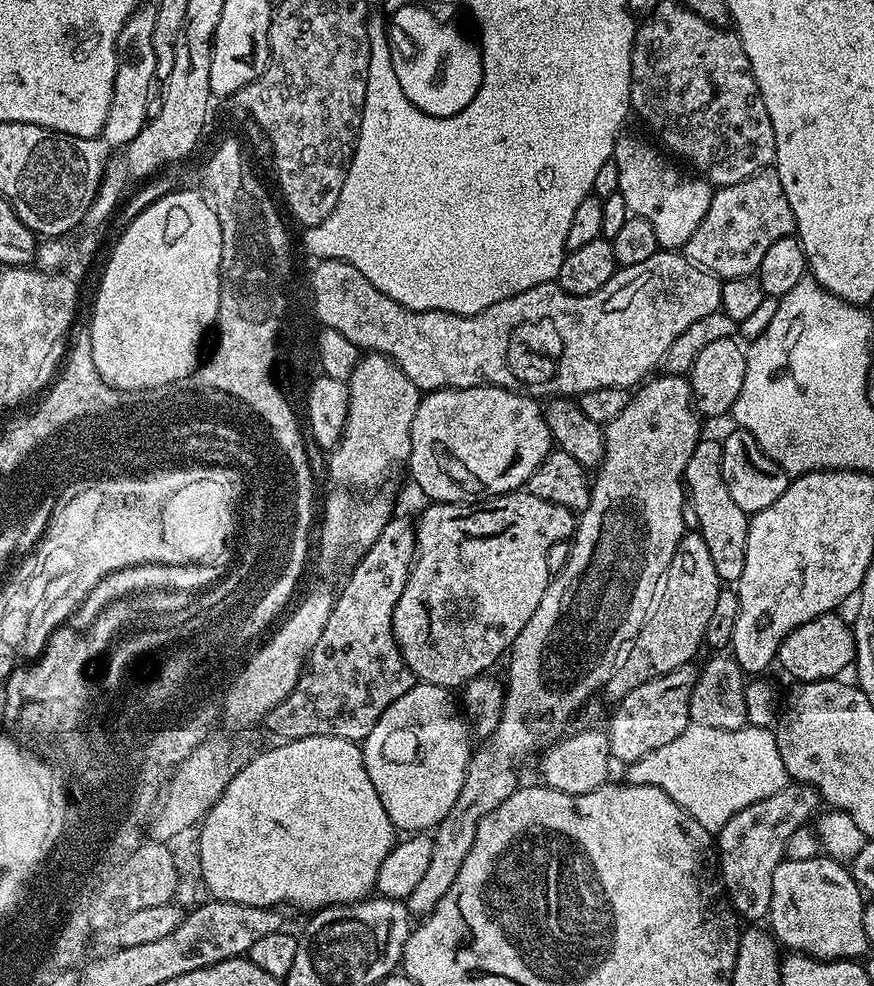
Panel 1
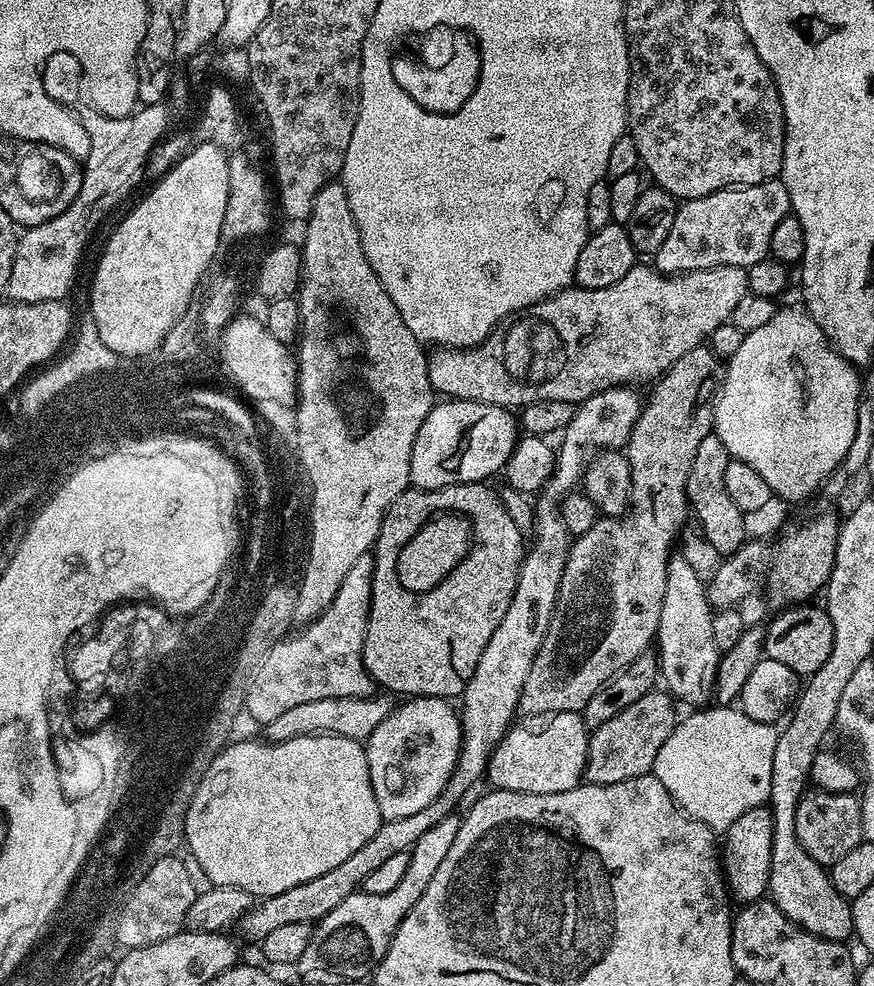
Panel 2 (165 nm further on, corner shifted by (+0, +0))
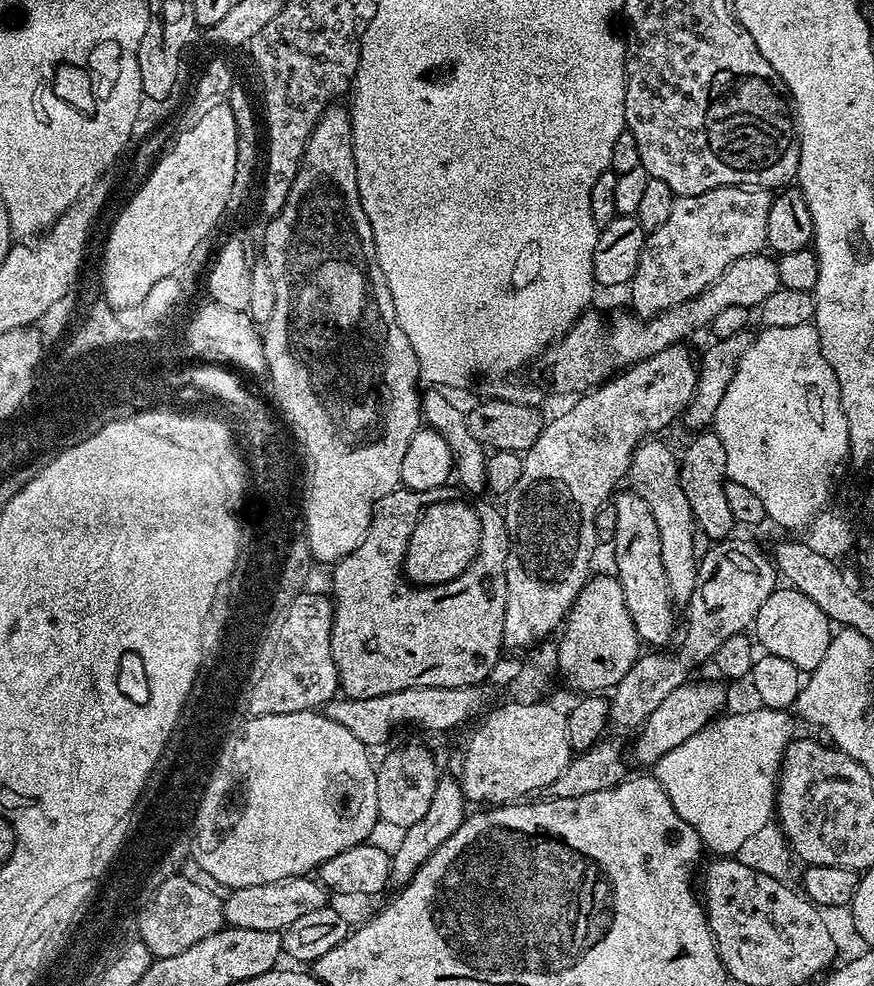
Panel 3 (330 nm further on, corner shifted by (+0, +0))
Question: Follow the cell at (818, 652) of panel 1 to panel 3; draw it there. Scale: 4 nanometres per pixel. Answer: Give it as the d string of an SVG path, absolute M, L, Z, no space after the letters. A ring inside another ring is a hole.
M791 586L777 587L775 592L762 602L762 610L758 610L754 625L754 640L769 656L786 658L786 662L794 662L801 673L813 672L826 658L826 650L830 647L834 625L806 594Z

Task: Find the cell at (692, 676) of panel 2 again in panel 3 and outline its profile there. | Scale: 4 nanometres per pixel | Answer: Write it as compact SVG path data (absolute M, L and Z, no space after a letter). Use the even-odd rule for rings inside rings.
M660 438L645 439L636 447L626 480L627 483L632 483L629 484L631 491L636 492L638 498L642 498L646 506L650 506L650 514L654 514L654 523L658 526L658 542L662 542L662 566L666 570L666 582L672 595L672 603L676 606L687 605L696 585L697 527L692 518L690 502L682 491L677 453L672 453Z

